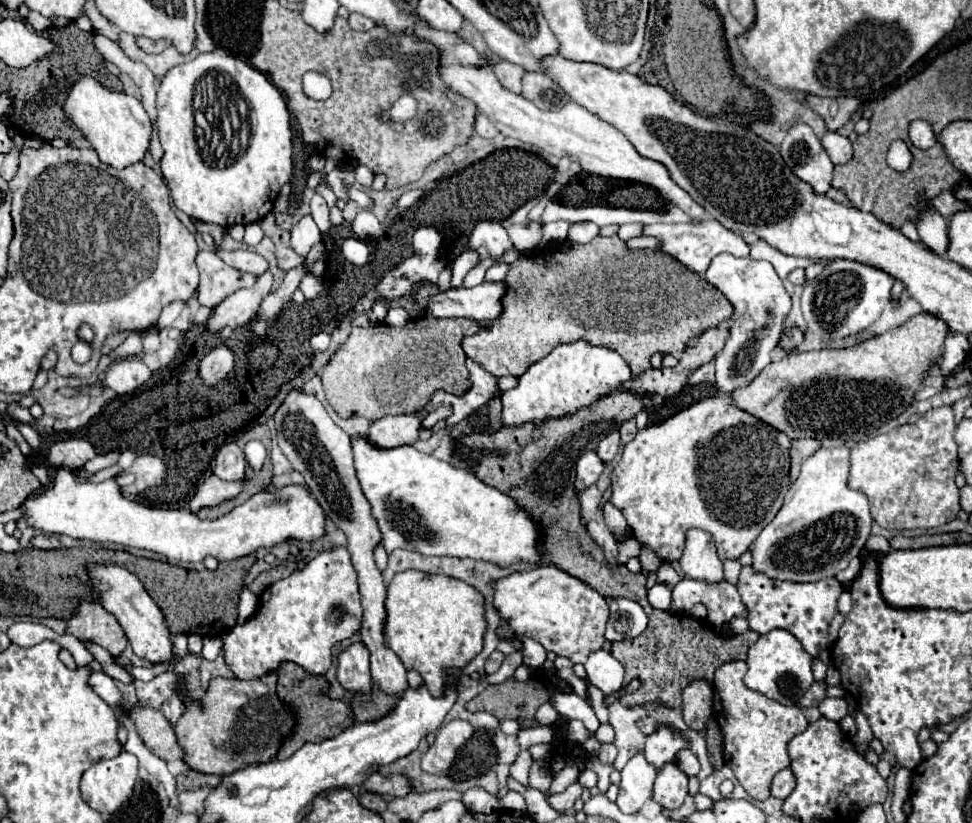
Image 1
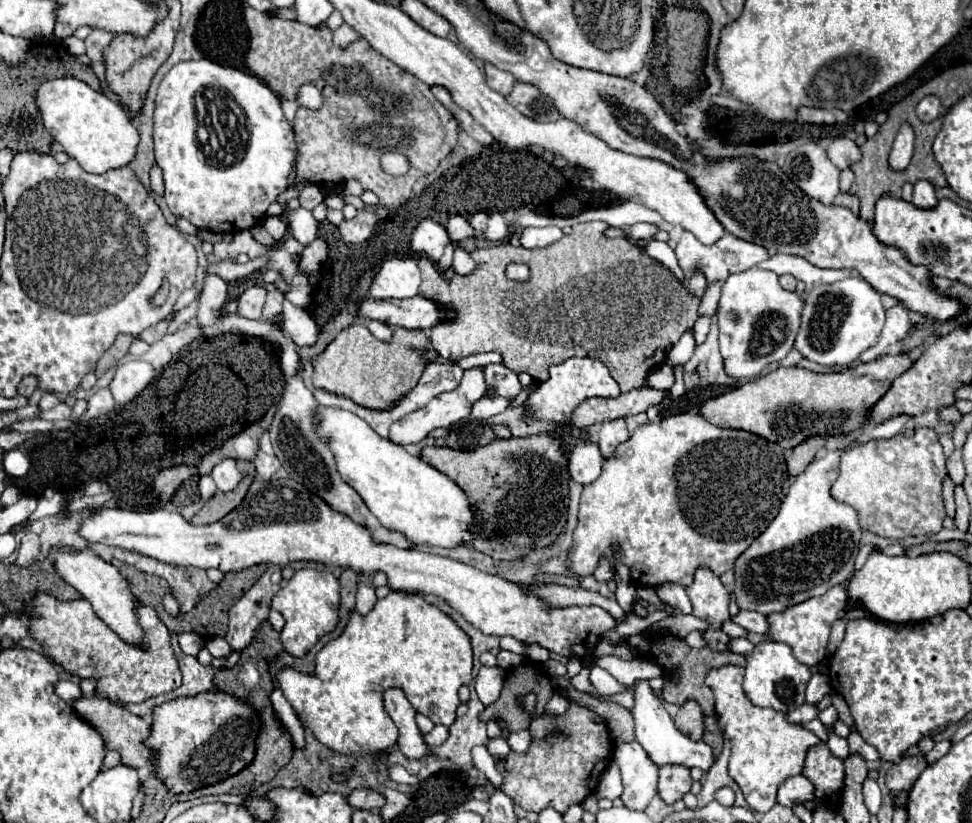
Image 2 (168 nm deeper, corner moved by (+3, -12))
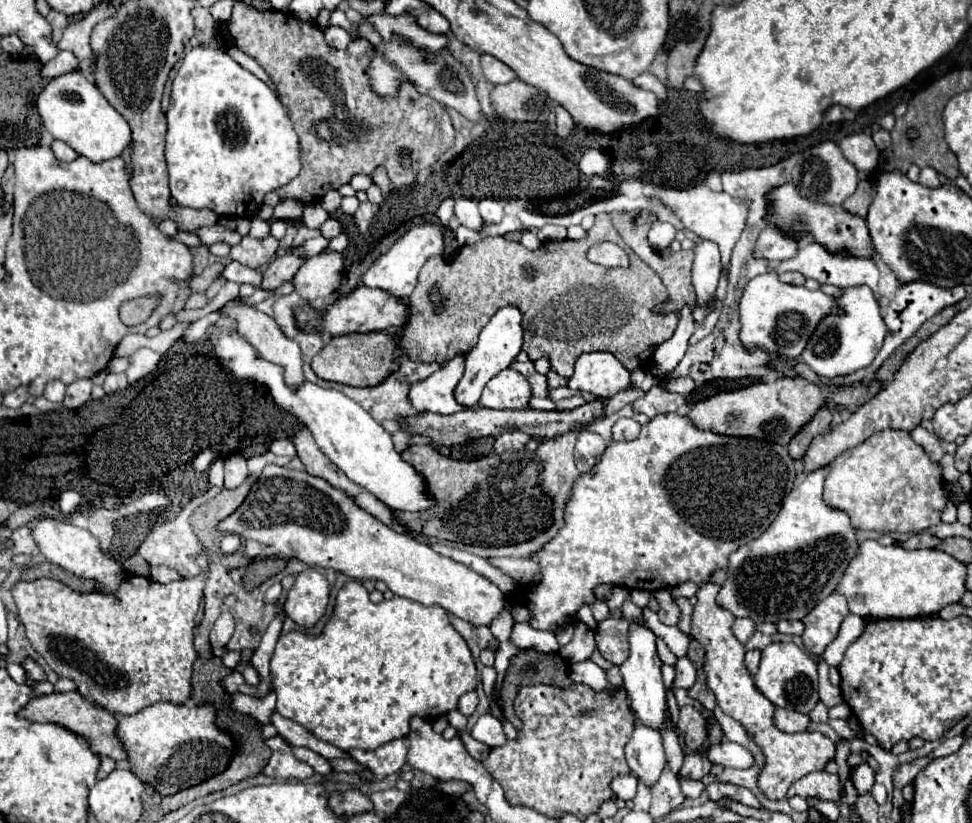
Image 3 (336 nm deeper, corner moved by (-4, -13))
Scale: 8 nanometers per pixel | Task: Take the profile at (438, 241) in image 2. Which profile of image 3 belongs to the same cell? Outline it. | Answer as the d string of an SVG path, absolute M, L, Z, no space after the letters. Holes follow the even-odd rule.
M447 197L447 199L443 199L443 203L441 203L439 209L437 209L437 217L439 217L439 223L441 223L443 227L447 227L449 219L451 219L451 215L453 215L453 205L455 205L455 199L453 199L453 197Z

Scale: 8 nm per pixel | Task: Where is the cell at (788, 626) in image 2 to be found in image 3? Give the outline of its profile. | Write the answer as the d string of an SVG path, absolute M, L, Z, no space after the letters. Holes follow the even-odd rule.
M831 593L825 597L805 619L805 633L803 633L803 643L811 653L821 655L825 647L835 639L841 621L849 615L847 609L847 599L839 593Z

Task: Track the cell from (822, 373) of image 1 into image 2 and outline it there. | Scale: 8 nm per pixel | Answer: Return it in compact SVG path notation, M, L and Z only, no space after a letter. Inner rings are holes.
M906 352L886 354L878 360L856 364L844 372L816 374L806 368L792 366L796 370L774 370L756 380L708 400L700 414L708 422L720 428L742 428L754 432L782 448L794 448L812 436L846 436L858 428L864 428L870 420L870 410L892 386L894 378L912 366L912 358Z

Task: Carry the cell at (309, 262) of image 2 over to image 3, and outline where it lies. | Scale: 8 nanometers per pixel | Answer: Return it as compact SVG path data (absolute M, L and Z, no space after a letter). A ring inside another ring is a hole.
M329 217L329 219L323 223L323 227L321 227L321 233L323 233L327 239L333 239L333 237L337 237L337 235L341 233L341 223L339 223L337 219Z

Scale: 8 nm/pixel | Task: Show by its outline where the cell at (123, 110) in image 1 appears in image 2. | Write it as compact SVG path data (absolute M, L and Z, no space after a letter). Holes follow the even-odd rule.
M78 78L48 80L38 88L36 104L42 112L48 134L60 142L68 156L80 162L80 166L92 174L104 174L108 170L128 166L136 156L140 134L126 114L126 110L112 102L106 94L92 90Z

